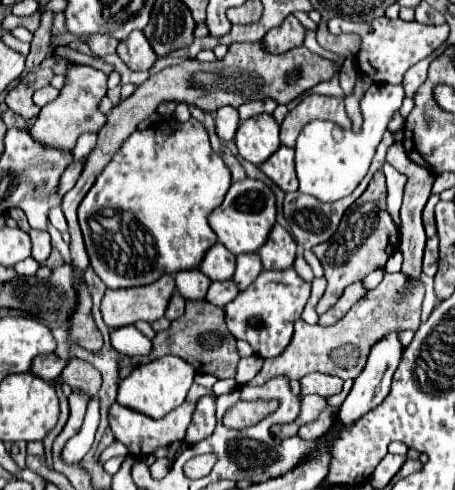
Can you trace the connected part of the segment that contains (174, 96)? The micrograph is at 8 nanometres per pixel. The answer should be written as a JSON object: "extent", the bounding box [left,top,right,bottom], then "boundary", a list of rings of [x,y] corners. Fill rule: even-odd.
{"extent":[62,43,338,351],"boundary":[[[232,43],[228,53],[224,55],[224,59],[218,59],[216,63],[200,63],[196,59],[186,59],[180,65],[166,67],[158,75],[152,75],[128,99],[124,99],[122,103],[118,103],[110,111],[106,125],[98,133],[98,143],[86,159],[86,165],[84,165],[84,171],[82,171],[80,179],[64,195],[64,201],[62,201],[62,211],[66,215],[68,231],[70,231],[70,237],[72,237],[70,253],[72,253],[72,263],[74,263],[76,289],[78,289],[78,297],[80,297],[78,307],[76,307],[72,319],[70,319],[70,341],[78,341],[82,347],[86,347],[90,351],[96,351],[96,349],[102,347],[102,333],[98,331],[98,327],[94,325],[92,315],[90,315],[92,299],[90,299],[90,293],[88,293],[88,289],[86,289],[82,277],[80,277],[80,271],[84,271],[88,267],[88,255],[86,255],[80,225],[78,225],[78,219],[76,219],[76,209],[78,209],[80,201],[84,199],[84,195],[94,185],[98,173],[112,161],[116,151],[138,129],[138,125],[156,111],[158,103],[162,103],[162,101],[182,103],[184,101],[188,105],[196,105],[202,111],[210,111],[210,113],[224,107],[224,105],[240,107],[242,103],[248,103],[248,101],[254,101],[254,99],[274,99],[276,103],[288,105],[290,101],[294,101],[298,95],[306,93],[314,85],[318,85],[322,81],[330,81],[336,73],[338,73],[338,65],[334,61],[308,51],[304,45],[294,47],[294,49],[290,49],[282,55],[268,55],[266,51],[262,51],[260,43]],[[292,67],[300,67],[302,71],[306,71],[306,85],[286,85],[286,73]]]}

